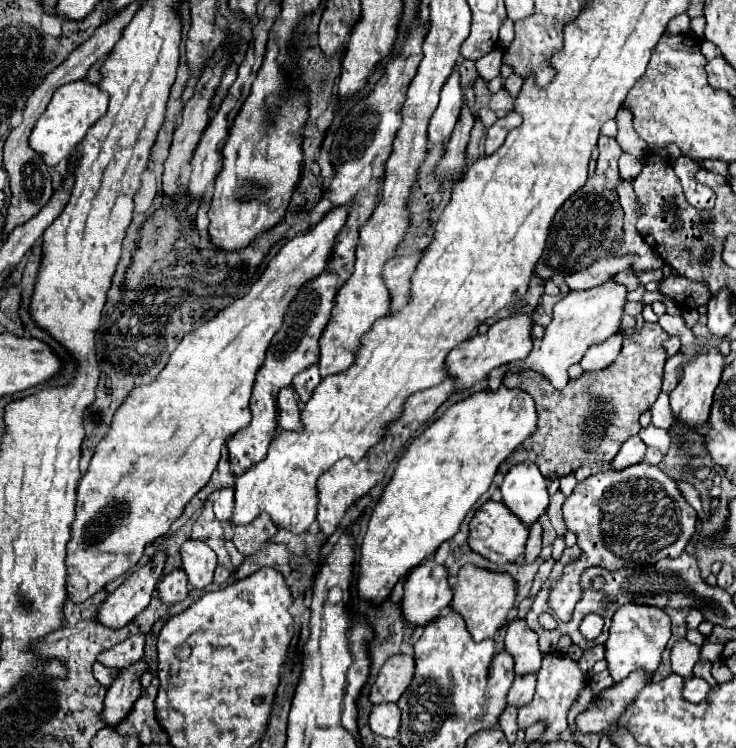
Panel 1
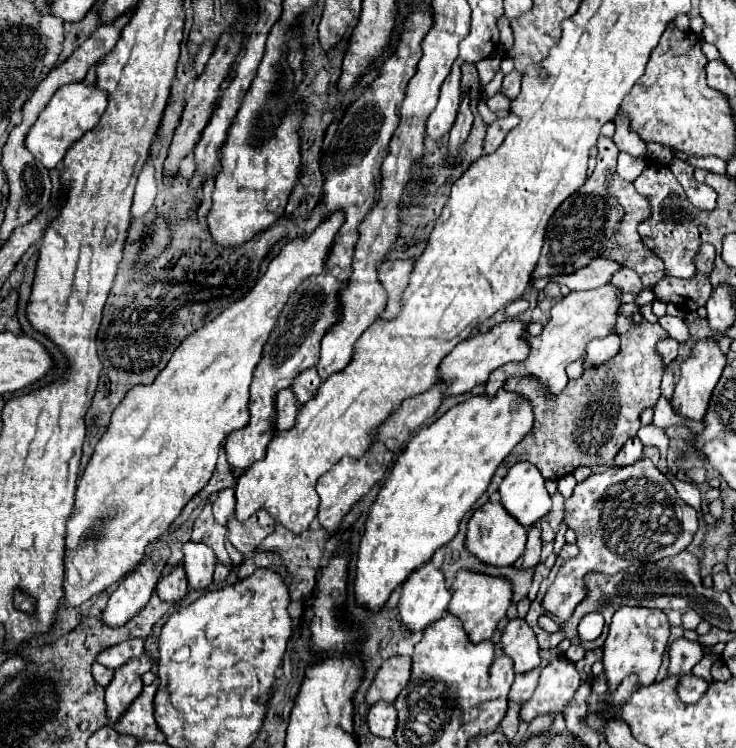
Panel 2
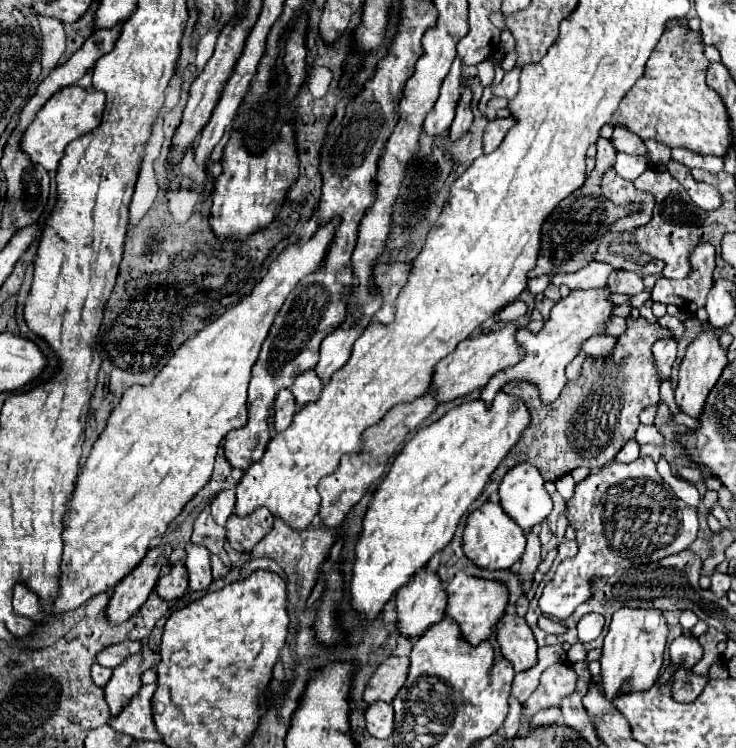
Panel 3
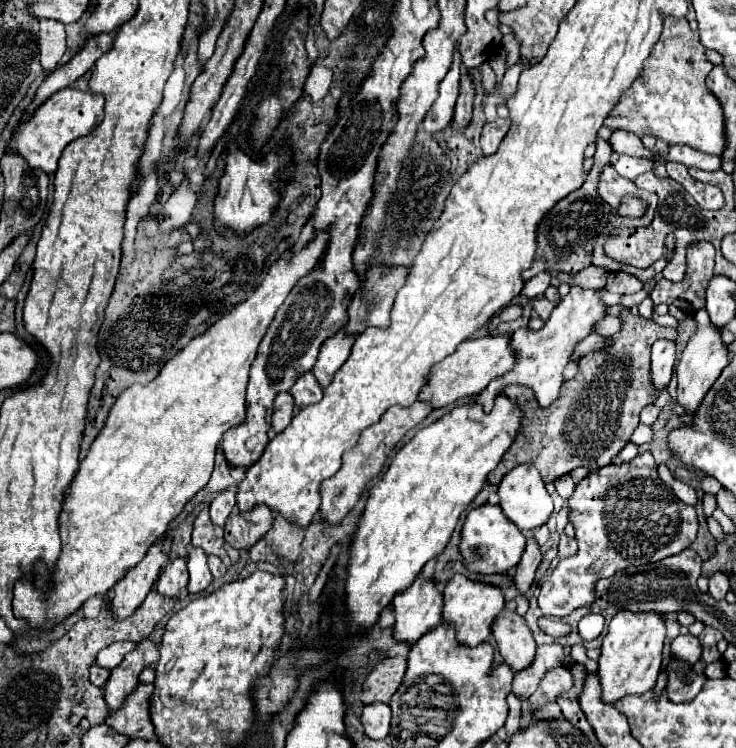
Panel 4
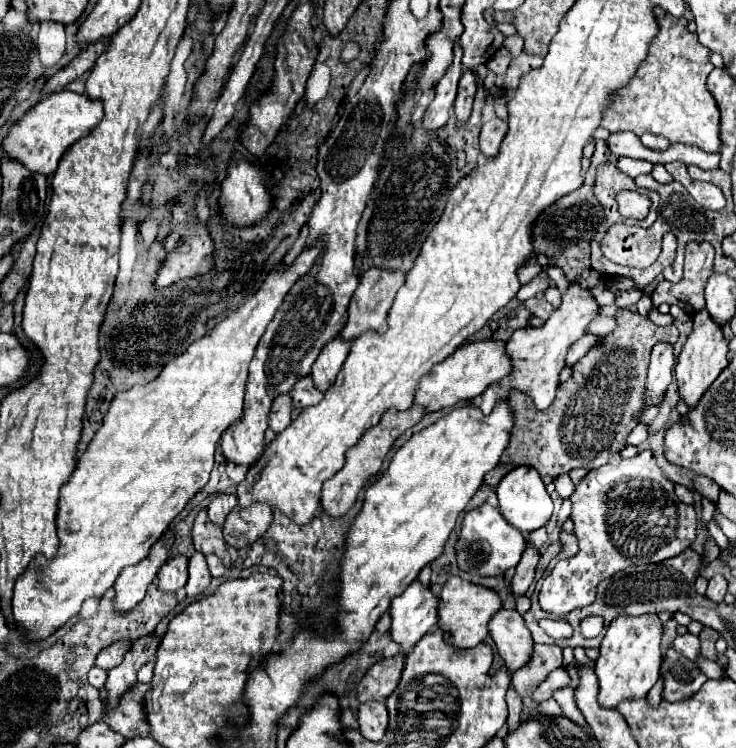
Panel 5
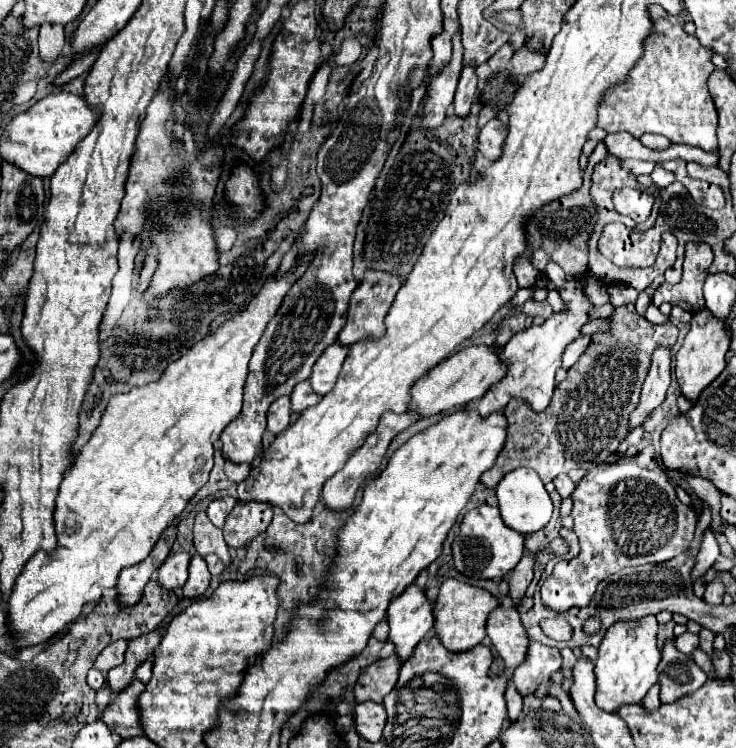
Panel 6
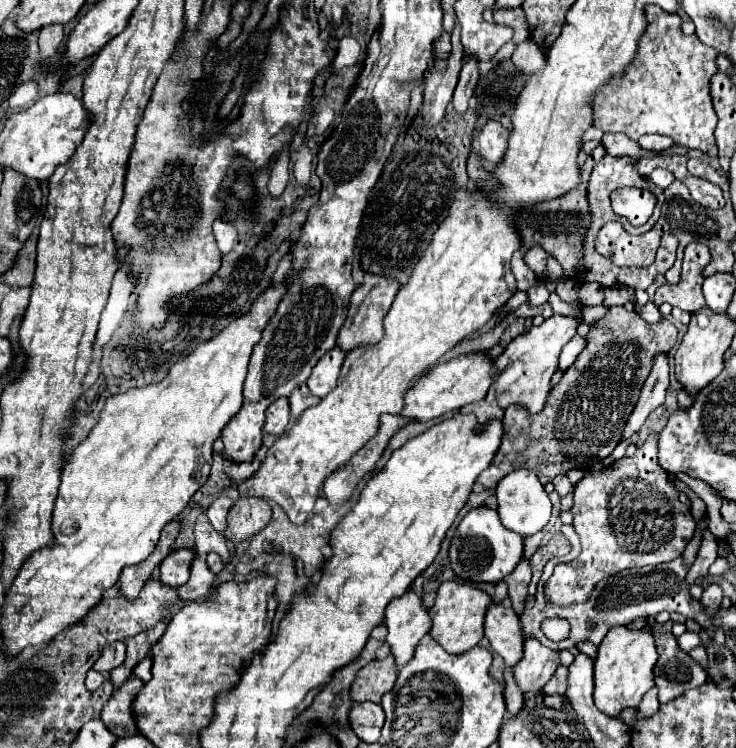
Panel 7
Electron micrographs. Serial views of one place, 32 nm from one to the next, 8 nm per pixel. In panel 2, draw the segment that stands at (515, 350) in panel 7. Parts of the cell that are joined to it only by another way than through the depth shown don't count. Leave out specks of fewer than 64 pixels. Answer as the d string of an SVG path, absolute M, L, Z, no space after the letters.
M606 284L606 286L594 288L594 290L570 292L566 298L560 298L554 304L550 320L544 326L544 330L540 332L540 336L530 336L528 332L522 336L522 340L526 340L530 346L528 358L524 362L506 364L504 368L498 368L496 372L492 372L492 376L486 384L484 396L492 398L504 386L504 382L512 376L536 378L546 388L548 398L558 396L560 390L564 390L564 386L568 384L566 366L584 354L584 348L592 338L604 338L610 334L610 330L618 318L618 312L616 312L620 306L618 296L620 296L620 290L614 288L612 284Z

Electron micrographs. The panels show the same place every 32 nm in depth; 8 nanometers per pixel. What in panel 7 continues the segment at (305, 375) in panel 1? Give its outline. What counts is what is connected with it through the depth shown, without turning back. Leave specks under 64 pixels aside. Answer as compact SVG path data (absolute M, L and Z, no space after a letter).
M300 384L292 392L292 396L288 400L290 400L290 414L292 414L292 418L298 418L306 408L310 408L310 406L314 406L314 404L320 402L316 396L312 396L308 392L308 386L306 384Z

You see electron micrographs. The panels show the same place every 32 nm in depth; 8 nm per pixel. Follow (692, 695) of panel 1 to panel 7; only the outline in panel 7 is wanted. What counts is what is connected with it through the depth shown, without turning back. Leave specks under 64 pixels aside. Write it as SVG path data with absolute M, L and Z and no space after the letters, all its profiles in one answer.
M656 632L658 660L654 666L654 682L658 688L658 700L670 702L690 688L698 688L706 682L704 668L690 658L680 646L674 634Z

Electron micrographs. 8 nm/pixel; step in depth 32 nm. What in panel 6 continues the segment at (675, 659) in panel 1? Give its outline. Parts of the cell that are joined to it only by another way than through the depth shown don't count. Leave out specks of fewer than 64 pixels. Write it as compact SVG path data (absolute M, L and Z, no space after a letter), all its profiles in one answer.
M682 634L676 638L676 648L680 652L684 652L686 656L692 654L694 648L698 648L698 636L696 634Z

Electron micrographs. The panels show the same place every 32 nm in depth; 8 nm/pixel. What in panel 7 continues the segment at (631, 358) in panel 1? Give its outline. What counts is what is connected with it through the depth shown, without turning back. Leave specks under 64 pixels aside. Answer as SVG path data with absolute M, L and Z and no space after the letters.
M610 306L604 318L592 322L592 330L586 334L586 348L564 372L562 380L552 388L550 402L544 406L544 410L538 414L530 414L528 410L514 404L506 410L502 442L492 460L492 466L500 470L500 478L520 466L534 470L540 482L546 484L552 482L558 474L566 474L574 468L588 470L590 466L606 458L620 442L624 424L638 402L644 380L652 370L654 356L672 350L676 344L676 334L676 326L670 320L648 324L636 312L626 310L624 306Z

